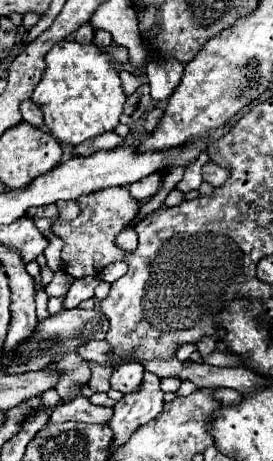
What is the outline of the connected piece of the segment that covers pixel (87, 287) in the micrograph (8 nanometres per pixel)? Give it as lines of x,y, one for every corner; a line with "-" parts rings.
94,275
94,277
84,277
84,279
76,279
76,281
72,283
72,287
68,289
68,293
66,293
64,307
66,307
66,309
74,309
74,307
78,307
80,301
92,299
92,297
94,297
94,289
96,289
98,283
100,283
100,277
98,277
98,275

